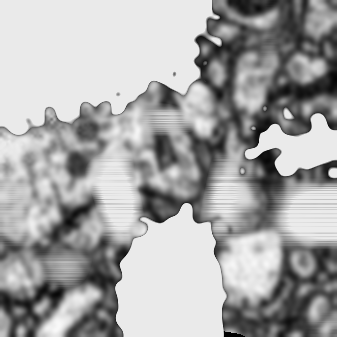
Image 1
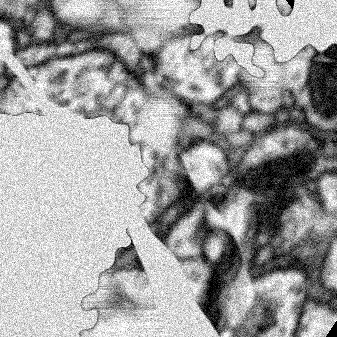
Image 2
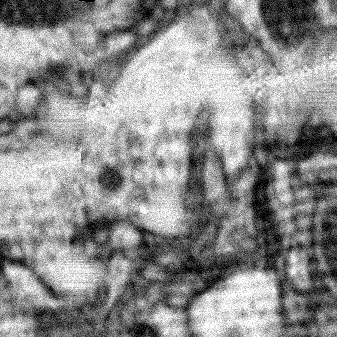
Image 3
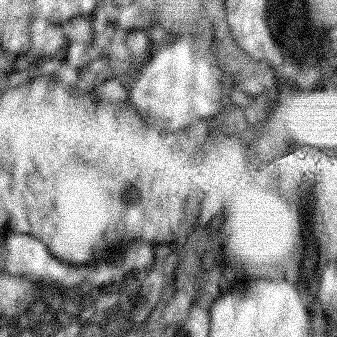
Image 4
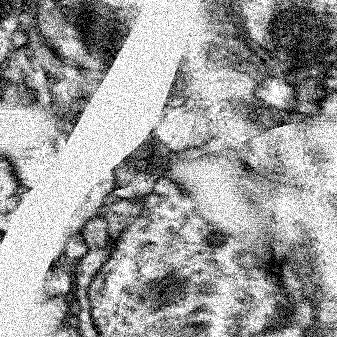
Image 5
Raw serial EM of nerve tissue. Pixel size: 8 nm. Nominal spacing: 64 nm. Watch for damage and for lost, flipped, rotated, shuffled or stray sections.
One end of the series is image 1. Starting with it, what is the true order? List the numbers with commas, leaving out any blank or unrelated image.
1, 3, 4, 2, 5

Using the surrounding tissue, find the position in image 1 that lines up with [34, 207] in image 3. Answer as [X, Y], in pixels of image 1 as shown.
[2, 171]

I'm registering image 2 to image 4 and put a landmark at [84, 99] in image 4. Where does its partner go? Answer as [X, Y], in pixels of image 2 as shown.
[135, 76]

